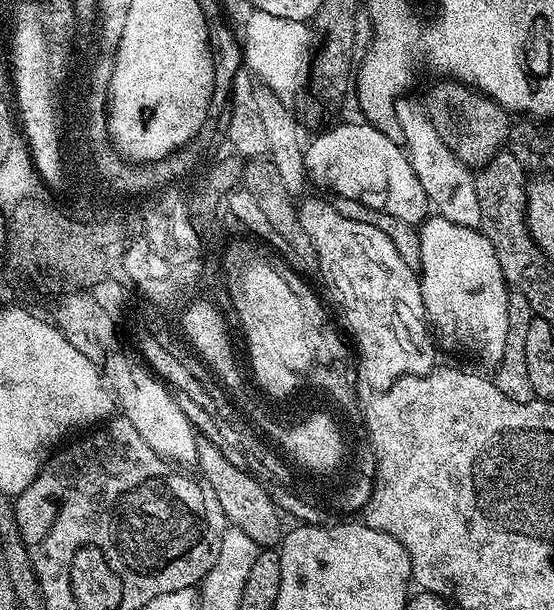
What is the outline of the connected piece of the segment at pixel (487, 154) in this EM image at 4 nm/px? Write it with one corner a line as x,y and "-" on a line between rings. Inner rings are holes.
436,80
422,97
422,105
428,111
430,124
434,124
438,136
446,140
446,148
450,148
450,152
454,152
462,164
470,168
482,167
505,149
513,123
509,111
504,110
493,98
467,86
465,82

